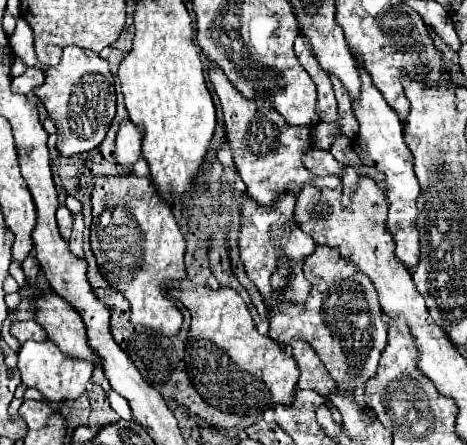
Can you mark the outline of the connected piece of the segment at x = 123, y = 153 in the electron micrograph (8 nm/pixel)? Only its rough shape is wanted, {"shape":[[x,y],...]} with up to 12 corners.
{"shape":[[119,125],[115,153],[123,167],[141,157],[141,127]]}

